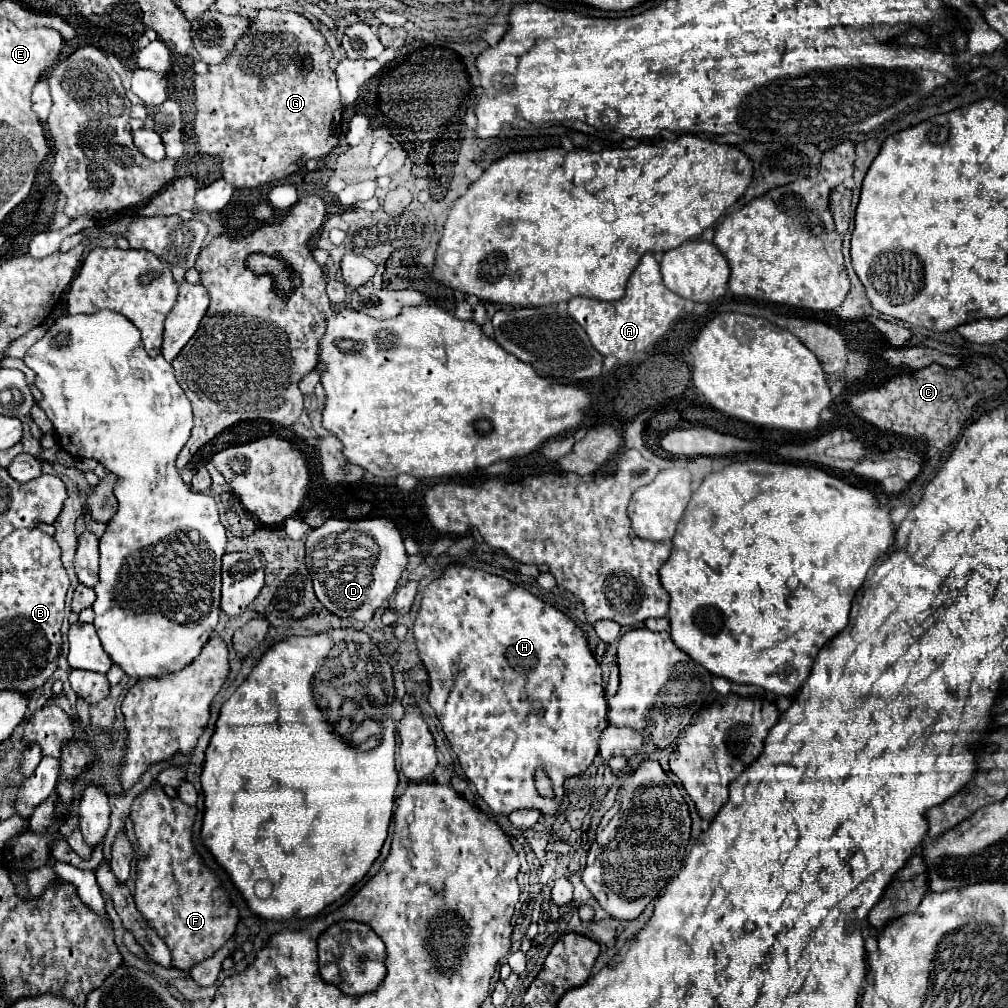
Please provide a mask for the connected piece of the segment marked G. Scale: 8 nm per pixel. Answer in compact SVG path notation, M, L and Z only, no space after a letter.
M262 9L254 19L250 19L250 29L244 33L244 37L234 45L234 51L222 65L210 65L206 75L198 75L194 81L194 95L196 95L196 119L194 119L194 133L196 141L202 153L220 157L222 159L222 175L224 179L234 185L236 189L252 189L270 181L280 181L292 173L298 171L300 165L304 165L310 159L324 157L332 151L332 147L338 143L338 125L340 125L340 115L342 115L342 103L338 101L338 81L334 71L328 67L328 61L332 57L332 51L324 39L324 35L304 17L298 13L284 13L284 11L272 11L272 9Z

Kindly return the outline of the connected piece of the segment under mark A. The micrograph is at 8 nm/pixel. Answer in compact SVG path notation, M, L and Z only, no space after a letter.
M646 253L640 259L626 285L626 295L622 299L598 301L590 297L574 297L568 301L570 317L574 317L574 321L584 327L594 349L602 355L616 355L620 361L630 361L638 353L644 353L648 347L654 347L676 323L682 309L684 299L678 297L674 291L666 289L660 275L660 263L652 253Z

